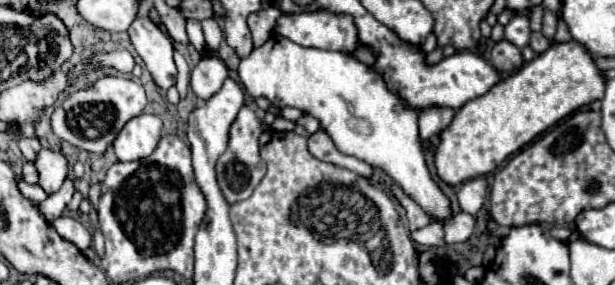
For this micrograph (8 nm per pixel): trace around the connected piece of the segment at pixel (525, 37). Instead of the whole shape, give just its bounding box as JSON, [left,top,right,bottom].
[505,16,531,48]

